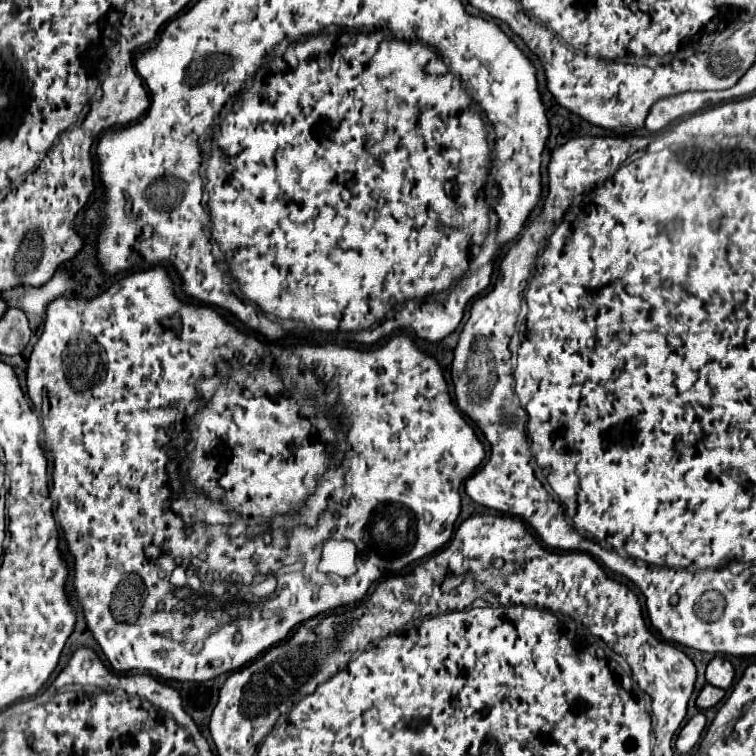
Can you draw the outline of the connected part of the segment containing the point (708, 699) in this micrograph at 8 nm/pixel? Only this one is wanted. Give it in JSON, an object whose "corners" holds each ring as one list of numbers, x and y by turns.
{"corners":[[706,683,706,685,702,687,698,699,696,699,696,705,698,705,700,709,710,709,710,707,714,707,716,703,720,703,722,697,724,697,724,691,722,691,722,689,712,687,712,685]]}

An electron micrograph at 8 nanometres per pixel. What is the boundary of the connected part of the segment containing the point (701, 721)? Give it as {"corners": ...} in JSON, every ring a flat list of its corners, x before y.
{"corners":[[696,713,696,715,682,727,682,731,678,733,676,749,678,749,682,755,690,753,690,751,694,749,694,745,700,741,704,727,706,727,706,717,704,717,704,713]]}

